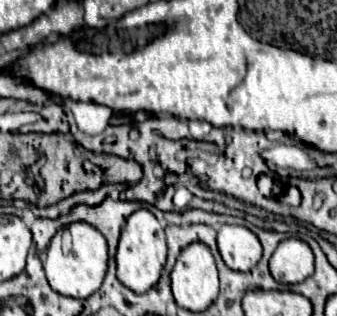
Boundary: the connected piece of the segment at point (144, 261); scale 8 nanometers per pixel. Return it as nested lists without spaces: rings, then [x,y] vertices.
[[[148,209],[134,211],[122,229],[118,251],[116,251],[116,275],[120,283],[132,289],[134,293],[146,293],[160,281],[164,263],[166,263],[164,227]]]

